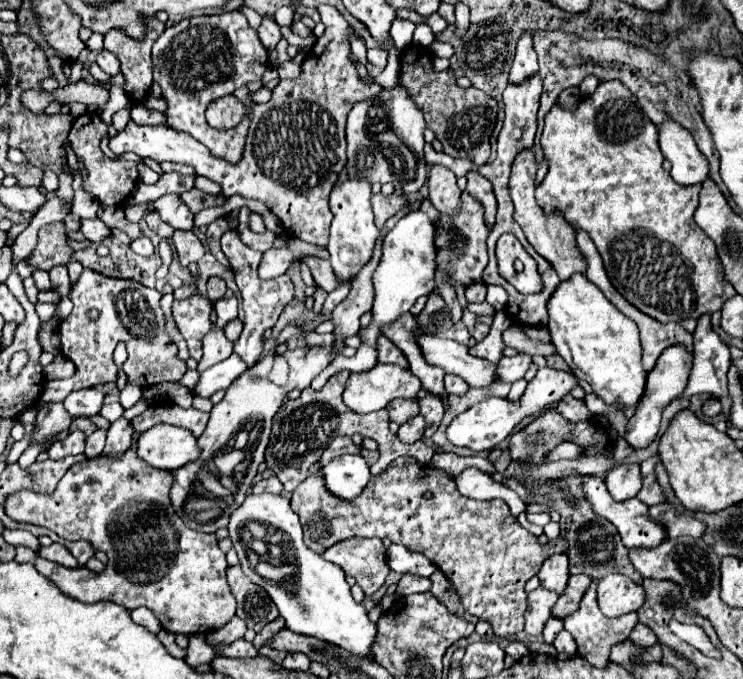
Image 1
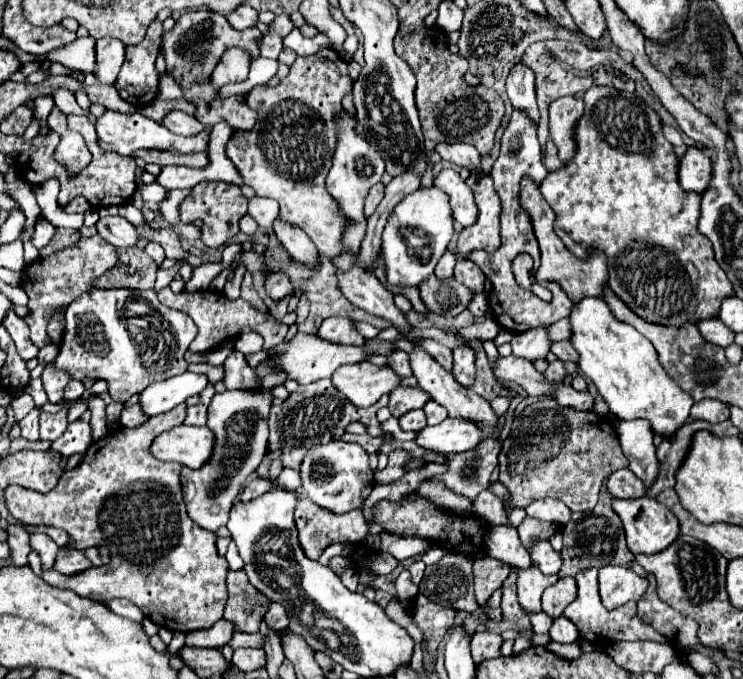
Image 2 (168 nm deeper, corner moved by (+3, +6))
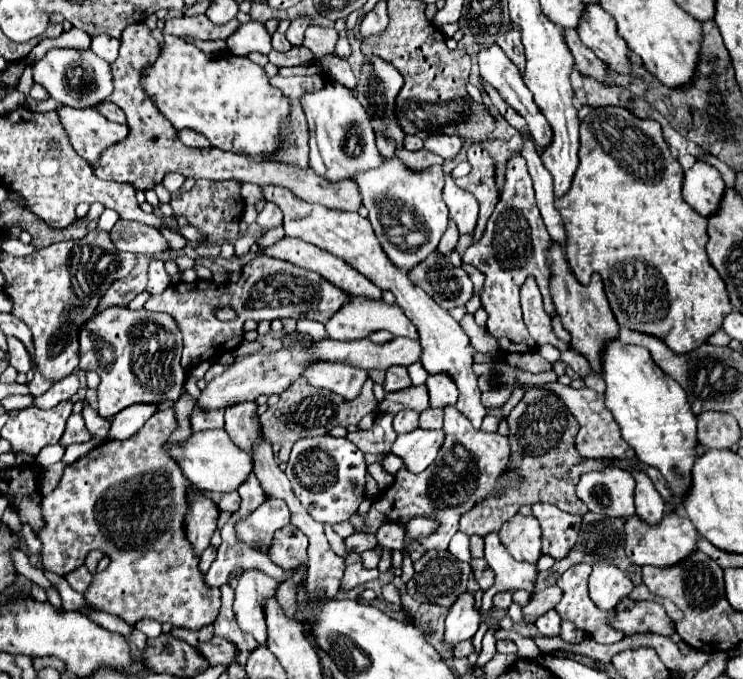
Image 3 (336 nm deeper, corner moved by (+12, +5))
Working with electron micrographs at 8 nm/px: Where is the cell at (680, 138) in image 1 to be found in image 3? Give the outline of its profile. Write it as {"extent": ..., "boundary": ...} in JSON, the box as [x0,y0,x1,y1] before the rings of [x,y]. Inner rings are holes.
{"extent":[684,161,726,217],"boundary":[[[698,161],[684,175],[684,201],[702,217],[714,215],[720,209],[720,199],[726,191],[722,175],[716,167]]]}

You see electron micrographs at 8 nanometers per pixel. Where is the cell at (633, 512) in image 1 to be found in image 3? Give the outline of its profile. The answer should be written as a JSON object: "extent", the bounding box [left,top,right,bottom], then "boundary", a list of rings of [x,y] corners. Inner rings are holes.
{"extent":[626,513,700,567],"boundary":[[[666,513],[660,527],[650,527],[646,523],[642,523],[636,515],[626,519],[626,555],[632,559],[632,563],[636,565],[652,565],[652,567],[672,567],[680,561],[684,561],[688,555],[692,555],[692,551],[698,551],[696,543],[698,543],[700,535],[698,531],[692,527],[692,521],[684,515],[678,513]]]}

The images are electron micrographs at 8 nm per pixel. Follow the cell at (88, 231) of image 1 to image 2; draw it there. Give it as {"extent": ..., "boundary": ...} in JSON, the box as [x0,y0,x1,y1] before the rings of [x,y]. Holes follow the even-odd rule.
{"extent":[97,216,139,248],"boundary":[[[105,216],[97,220],[97,234],[109,242],[115,248],[127,248],[127,246],[135,246],[139,236],[135,232],[135,226],[129,224],[125,218],[121,216]]]}

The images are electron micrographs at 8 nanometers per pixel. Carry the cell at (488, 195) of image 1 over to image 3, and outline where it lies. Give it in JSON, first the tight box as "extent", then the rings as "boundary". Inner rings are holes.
{"extent":[424,135,464,159],"boundary":[[[432,135],[432,137],[424,139],[424,147],[444,159],[456,157],[458,151],[462,149],[462,145],[464,145],[464,141],[458,135]]]}

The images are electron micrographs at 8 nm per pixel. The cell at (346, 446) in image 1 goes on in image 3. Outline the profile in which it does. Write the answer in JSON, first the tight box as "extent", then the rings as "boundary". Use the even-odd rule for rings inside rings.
{"extent":[348,413,396,455],"boundary":[[[382,413],[374,417],[374,425],[368,431],[354,431],[348,433],[348,439],[364,453],[376,453],[386,455],[392,449],[392,443],[396,439],[396,431],[392,429],[392,413]]]}

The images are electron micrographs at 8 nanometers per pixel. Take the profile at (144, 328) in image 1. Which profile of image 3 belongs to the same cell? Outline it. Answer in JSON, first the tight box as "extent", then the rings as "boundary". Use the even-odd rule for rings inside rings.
{"extent":[80,307,186,417],"boundary":[[[110,307],[96,313],[80,331],[80,367],[96,371],[102,379],[98,387],[98,413],[102,417],[114,417],[136,403],[162,405],[164,401],[178,401],[186,381],[180,353],[182,333],[166,313]]]}

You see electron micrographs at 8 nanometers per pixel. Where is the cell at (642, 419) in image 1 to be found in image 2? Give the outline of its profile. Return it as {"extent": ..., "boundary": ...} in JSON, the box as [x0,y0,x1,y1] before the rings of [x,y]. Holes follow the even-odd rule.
{"extent":[617,418,657,486],"boundary":[[[645,418],[639,420],[619,420],[617,422],[619,444],[629,460],[629,470],[651,486],[657,476],[657,458],[653,444],[653,430]]]}

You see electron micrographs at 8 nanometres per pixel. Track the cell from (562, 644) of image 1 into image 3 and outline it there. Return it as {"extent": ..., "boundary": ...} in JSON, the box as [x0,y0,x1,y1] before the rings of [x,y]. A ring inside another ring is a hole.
{"extent":[534,609,560,637],"boundary":[[[550,609],[546,611],[546,615],[536,619],[534,625],[544,637],[556,637],[560,633],[560,615],[556,615],[556,611]]]}

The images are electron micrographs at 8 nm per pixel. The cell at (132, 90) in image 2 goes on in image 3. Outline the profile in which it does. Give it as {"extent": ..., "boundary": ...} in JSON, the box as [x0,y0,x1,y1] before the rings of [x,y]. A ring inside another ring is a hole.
{"extent":[92,23,360,211],"boundary":[[[132,23],[122,31],[122,45],[120,45],[120,55],[112,63],[112,75],[114,75],[114,93],[112,93],[112,103],[116,103],[128,123],[128,139],[122,139],[120,143],[114,143],[114,147],[104,149],[104,155],[92,165],[92,171],[100,179],[112,179],[120,183],[128,183],[136,187],[138,191],[148,191],[156,183],[162,183],[164,175],[176,171],[182,173],[188,179],[238,179],[242,183],[256,183],[256,185],[278,185],[284,189],[290,189],[294,195],[308,203],[320,203],[330,209],[340,209],[340,211],[358,211],[360,209],[360,193],[358,187],[344,179],[340,183],[328,183],[326,179],[320,179],[310,167],[302,169],[298,165],[288,165],[288,163],[278,163],[278,161],[254,161],[244,155],[236,155],[230,151],[220,151],[220,149],[192,149],[184,147],[180,143],[176,131],[168,123],[168,119],[160,117],[156,107],[146,99],[142,87],[140,87],[140,73],[144,67],[156,61],[160,55],[160,43],[152,37],[150,29],[146,23]]]}

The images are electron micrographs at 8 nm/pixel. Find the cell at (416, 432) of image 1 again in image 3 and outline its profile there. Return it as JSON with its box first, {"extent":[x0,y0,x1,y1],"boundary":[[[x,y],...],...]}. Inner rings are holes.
{"extent":[394,409,418,433],"boundary":[[[404,409],[400,413],[394,415],[394,429],[396,433],[410,433],[414,429],[418,429],[418,413],[412,409]]]}

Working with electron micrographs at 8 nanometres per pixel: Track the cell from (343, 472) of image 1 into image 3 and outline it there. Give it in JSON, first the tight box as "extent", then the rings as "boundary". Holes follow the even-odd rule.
{"extent":[286,435,366,523],"boundary":[[[332,435],[302,437],[292,445],[286,475],[292,483],[292,491],[304,509],[320,523],[342,523],[348,521],[364,499],[366,483],[366,461],[364,453],[346,437],[338,439]]]}

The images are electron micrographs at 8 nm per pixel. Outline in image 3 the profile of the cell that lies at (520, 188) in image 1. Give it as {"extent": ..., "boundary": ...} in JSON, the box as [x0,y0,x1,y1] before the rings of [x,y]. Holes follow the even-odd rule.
{"extent":[546,243,618,375],"boundary":[[[552,243],[552,247],[546,251],[548,259],[552,261],[552,279],[550,279],[550,291],[552,291],[552,299],[556,305],[556,311],[562,319],[562,327],[572,335],[572,349],[580,355],[584,355],[588,359],[588,363],[592,365],[592,369],[602,375],[600,367],[600,351],[604,351],[604,343],[608,343],[608,339],[618,339],[618,323],[608,307],[608,299],[604,295],[604,285],[600,275],[592,275],[592,281],[588,287],[582,287],[576,277],[568,271],[568,263],[564,259],[562,249]]]}

